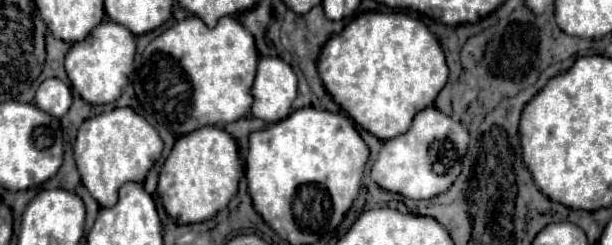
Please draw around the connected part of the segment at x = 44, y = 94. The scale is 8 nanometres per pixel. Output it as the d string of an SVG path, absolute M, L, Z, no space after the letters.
M48 78L38 86L34 104L38 108L42 108L44 112L50 112L50 116L60 118L68 112L70 104L72 104L72 92L62 80Z

